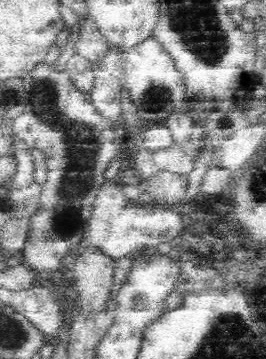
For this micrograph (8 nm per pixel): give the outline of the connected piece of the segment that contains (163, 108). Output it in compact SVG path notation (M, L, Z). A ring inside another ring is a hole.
M150 37L134 49L123 51L124 70L123 84L132 97L133 103L137 106L138 118L142 118L146 126L165 124L168 116L179 110L186 102L187 90L184 77L176 70L176 66L169 54Z

